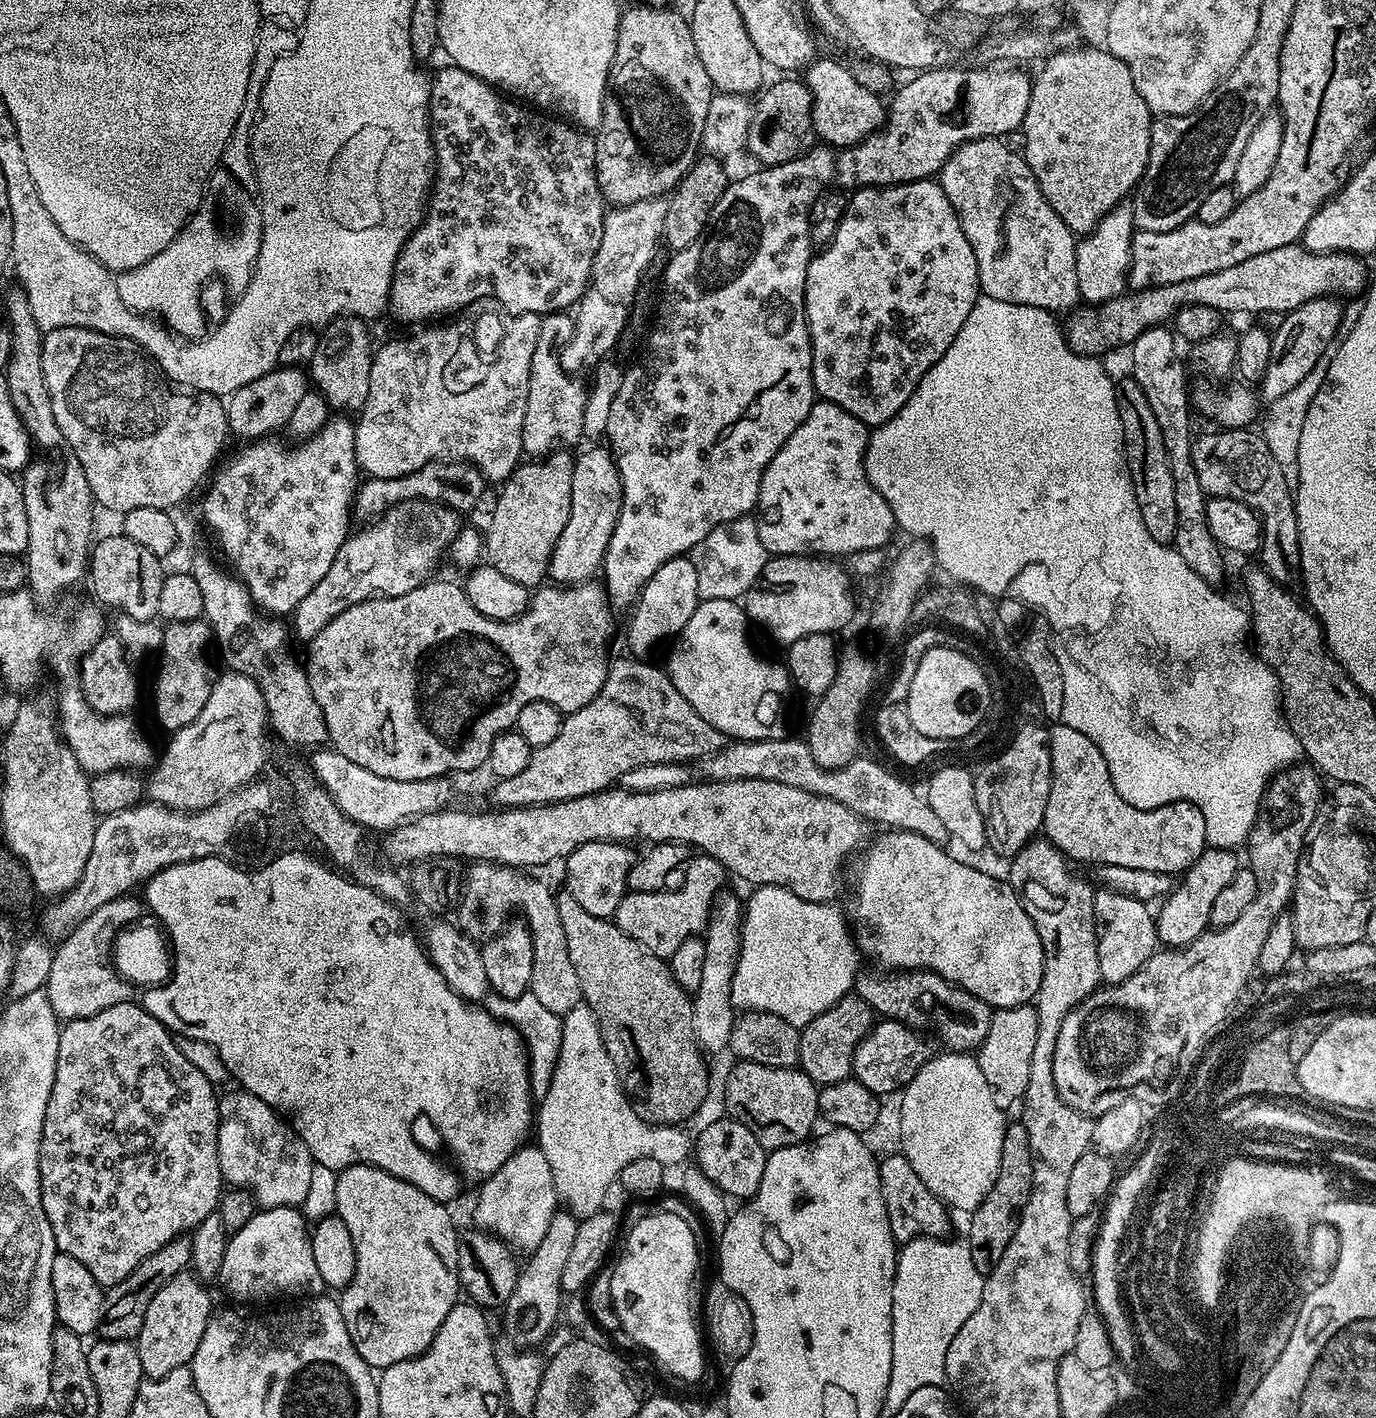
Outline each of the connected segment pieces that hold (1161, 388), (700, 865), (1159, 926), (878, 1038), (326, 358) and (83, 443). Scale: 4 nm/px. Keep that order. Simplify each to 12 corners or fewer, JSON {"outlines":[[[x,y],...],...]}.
{"outlines":[[[1168,326],[1131,344],[1174,474],[1172,544],[1220,586],[1224,559],[1192,457],[1190,384]],[[691,857],[673,892],[628,892],[615,924],[672,956],[703,933],[726,869]],[[1205,848],[1155,913],[1165,949],[1209,931],[1218,893],[1242,860]],[[881,1019],[860,1040],[852,1076],[899,1093],[930,1058],[919,1031]],[[358,316],[319,333],[310,380],[329,409],[363,408],[374,343]],[[44,332],[93,501],[172,510],[230,436],[130,338]]]}

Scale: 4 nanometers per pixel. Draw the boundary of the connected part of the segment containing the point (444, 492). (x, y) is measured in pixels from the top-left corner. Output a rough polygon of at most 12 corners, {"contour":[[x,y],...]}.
{"contour":[[432,460],[409,476],[365,479],[355,515],[371,522],[403,500],[465,514],[486,481],[466,460]]}

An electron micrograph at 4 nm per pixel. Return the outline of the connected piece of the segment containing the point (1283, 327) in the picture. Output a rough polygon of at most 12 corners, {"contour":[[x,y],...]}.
{"contour":[[1318,296],[1271,333],[1258,391],[1294,390],[1341,331],[1342,304]]}

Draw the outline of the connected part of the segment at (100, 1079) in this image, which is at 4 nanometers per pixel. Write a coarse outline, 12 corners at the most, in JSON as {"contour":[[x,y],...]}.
{"contour":[[139,1003],[61,1027],[57,1252],[105,1289],[219,1209],[217,1089]]}

